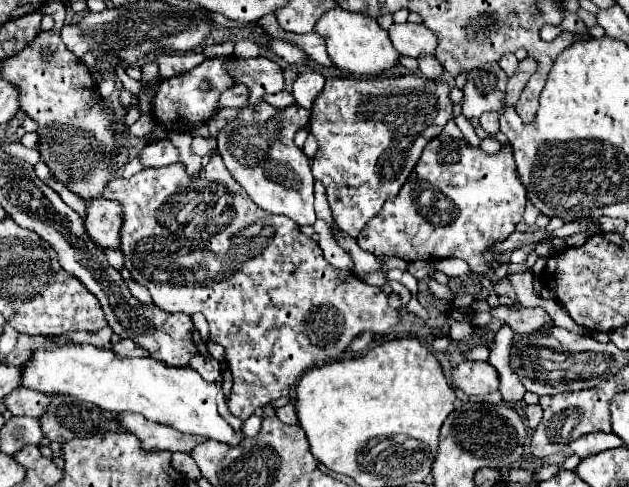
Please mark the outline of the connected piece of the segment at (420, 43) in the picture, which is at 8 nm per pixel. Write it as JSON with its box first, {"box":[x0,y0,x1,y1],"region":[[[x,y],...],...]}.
{"box":[388,23,438,59],"region":[[[392,23],[388,29],[390,41],[398,53],[418,59],[420,53],[434,53],[438,39],[422,23]]]}

